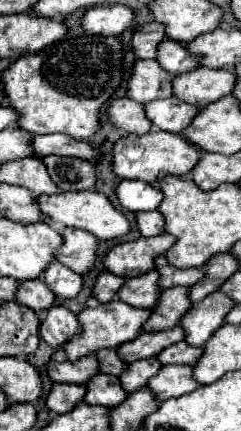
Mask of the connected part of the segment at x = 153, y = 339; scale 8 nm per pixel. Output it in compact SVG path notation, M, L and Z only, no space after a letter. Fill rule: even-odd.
M178 326L168 328L164 332L142 332L132 342L124 342L120 348L116 348L122 362L136 362L142 358L156 356L160 350L164 350L170 344L176 344L184 340L184 332L180 332Z

